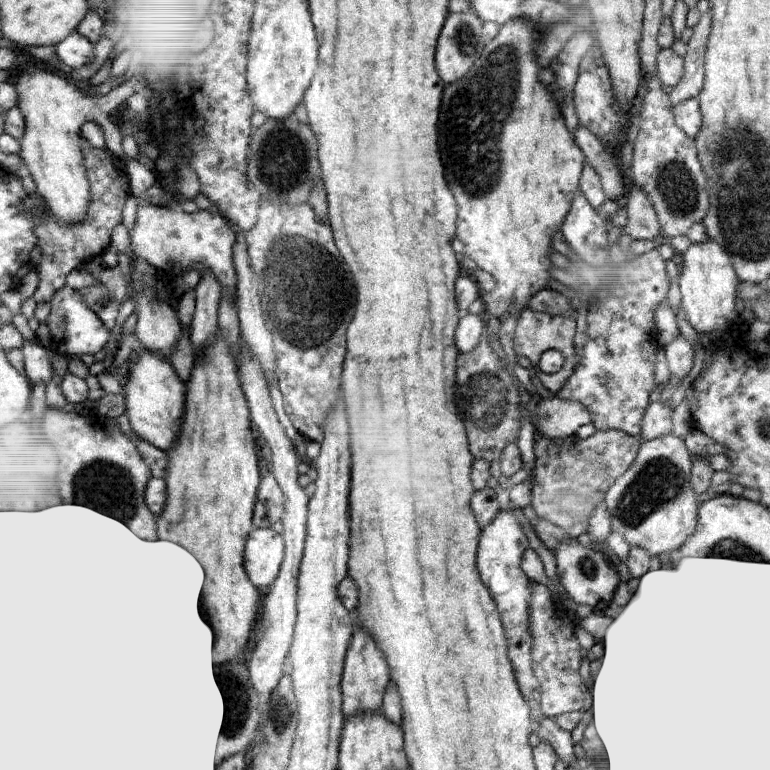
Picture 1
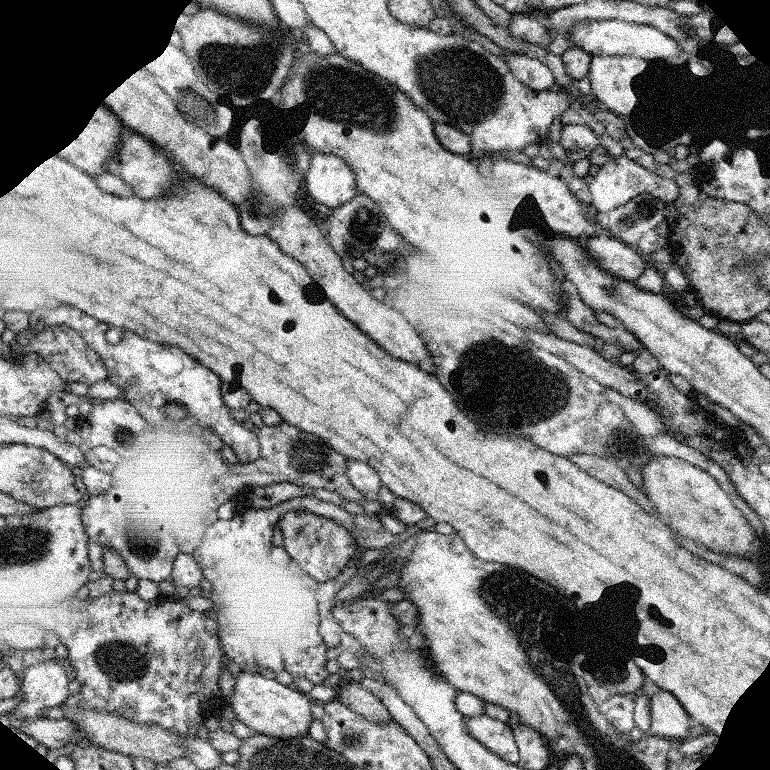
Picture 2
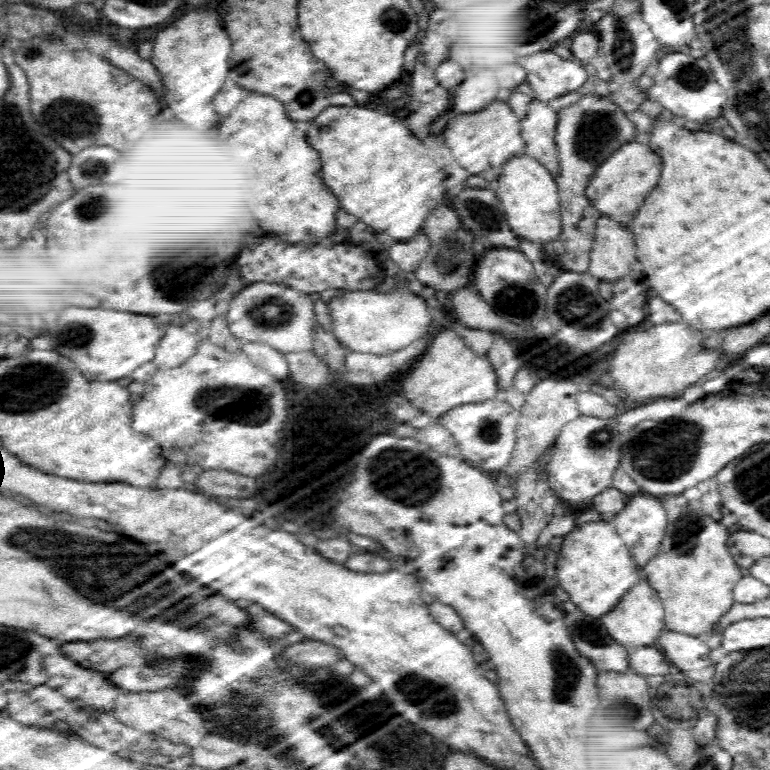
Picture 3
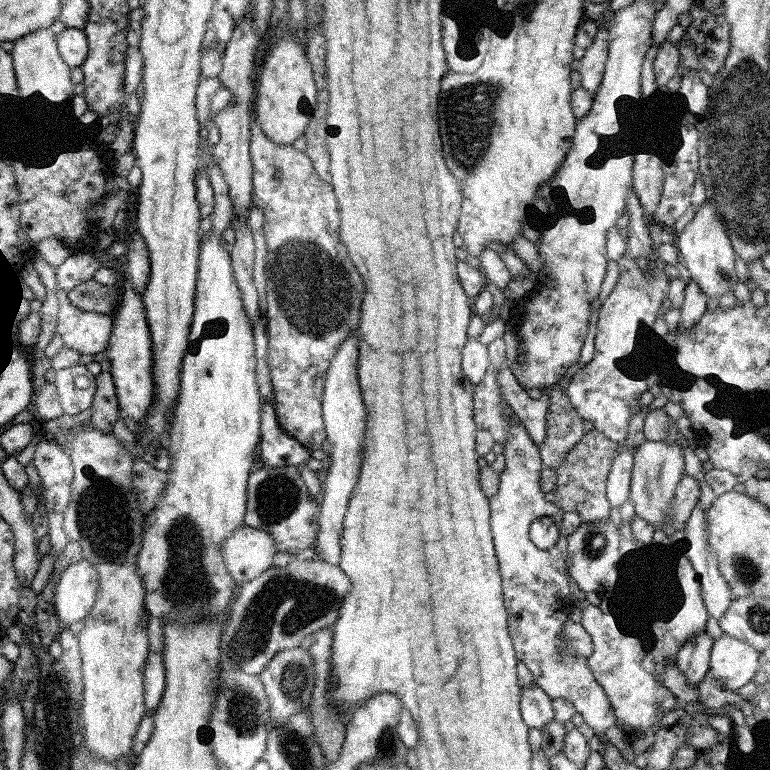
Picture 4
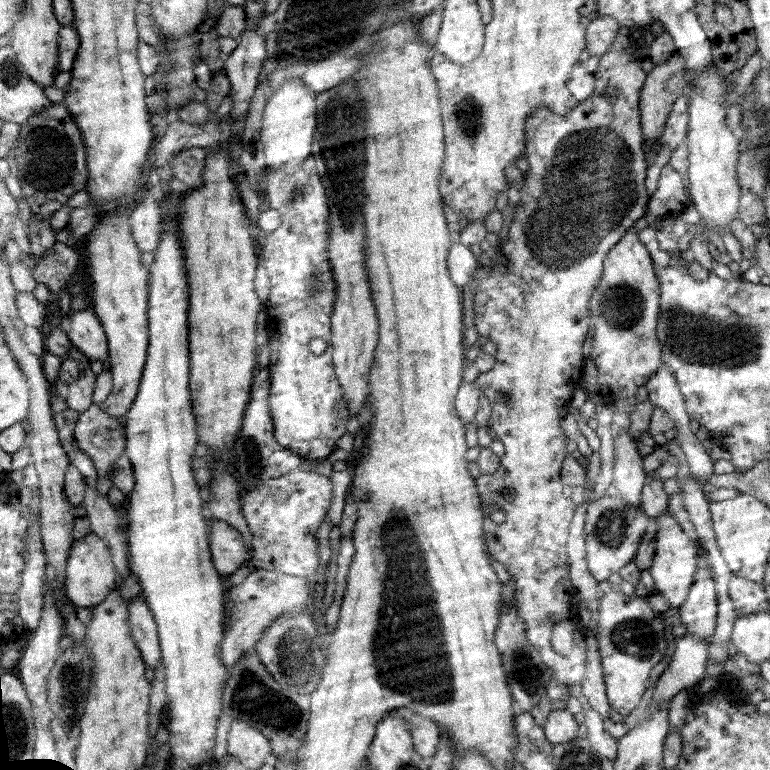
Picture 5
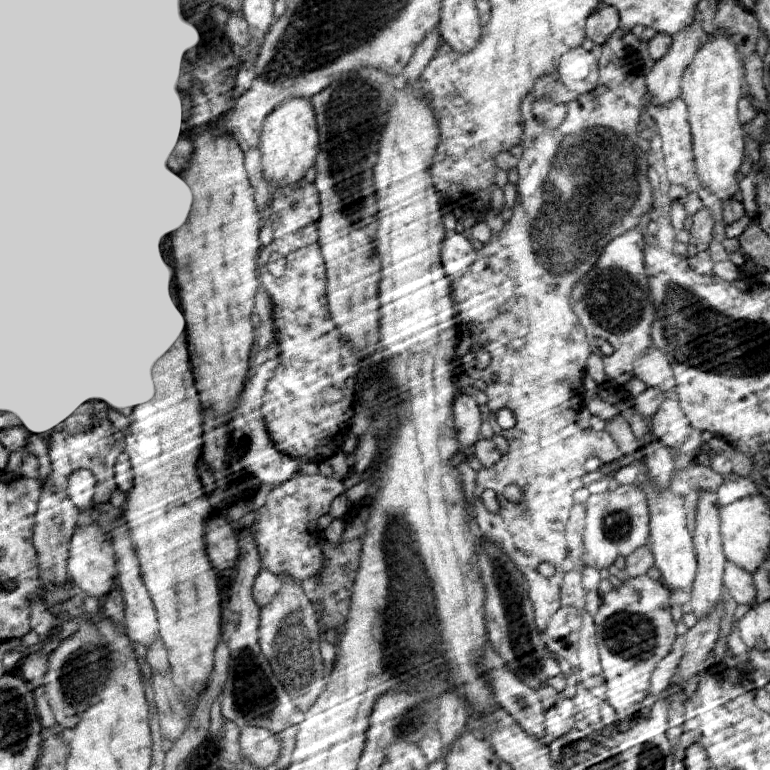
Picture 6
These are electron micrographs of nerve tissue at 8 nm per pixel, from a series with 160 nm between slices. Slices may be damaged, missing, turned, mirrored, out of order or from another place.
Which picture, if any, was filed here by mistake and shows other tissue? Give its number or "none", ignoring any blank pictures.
3

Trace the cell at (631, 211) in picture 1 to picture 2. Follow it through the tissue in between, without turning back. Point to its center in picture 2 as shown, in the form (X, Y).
(355, 696)

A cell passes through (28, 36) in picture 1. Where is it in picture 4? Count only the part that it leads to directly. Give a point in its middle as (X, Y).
(11, 11)

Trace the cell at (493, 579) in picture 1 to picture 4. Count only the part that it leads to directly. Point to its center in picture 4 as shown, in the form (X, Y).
(537, 600)

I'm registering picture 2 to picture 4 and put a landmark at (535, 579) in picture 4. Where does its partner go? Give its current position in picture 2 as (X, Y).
(140, 380)

